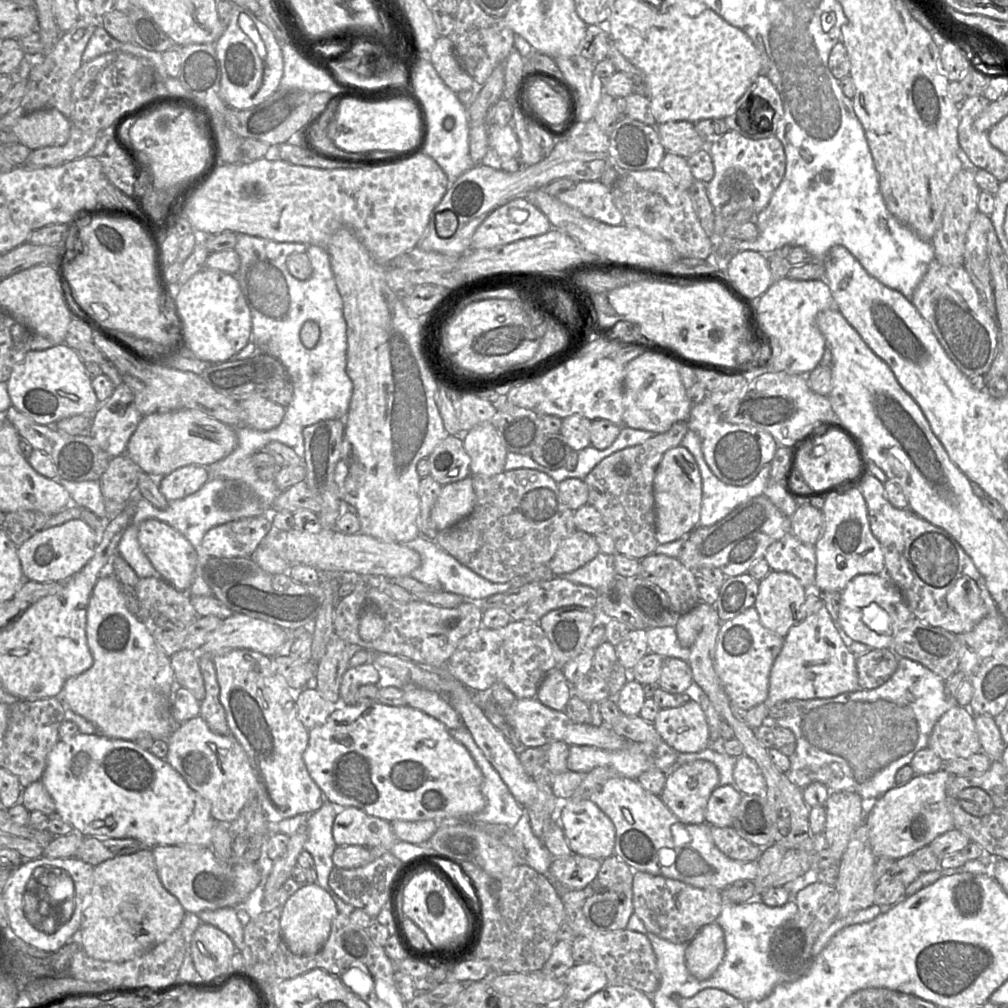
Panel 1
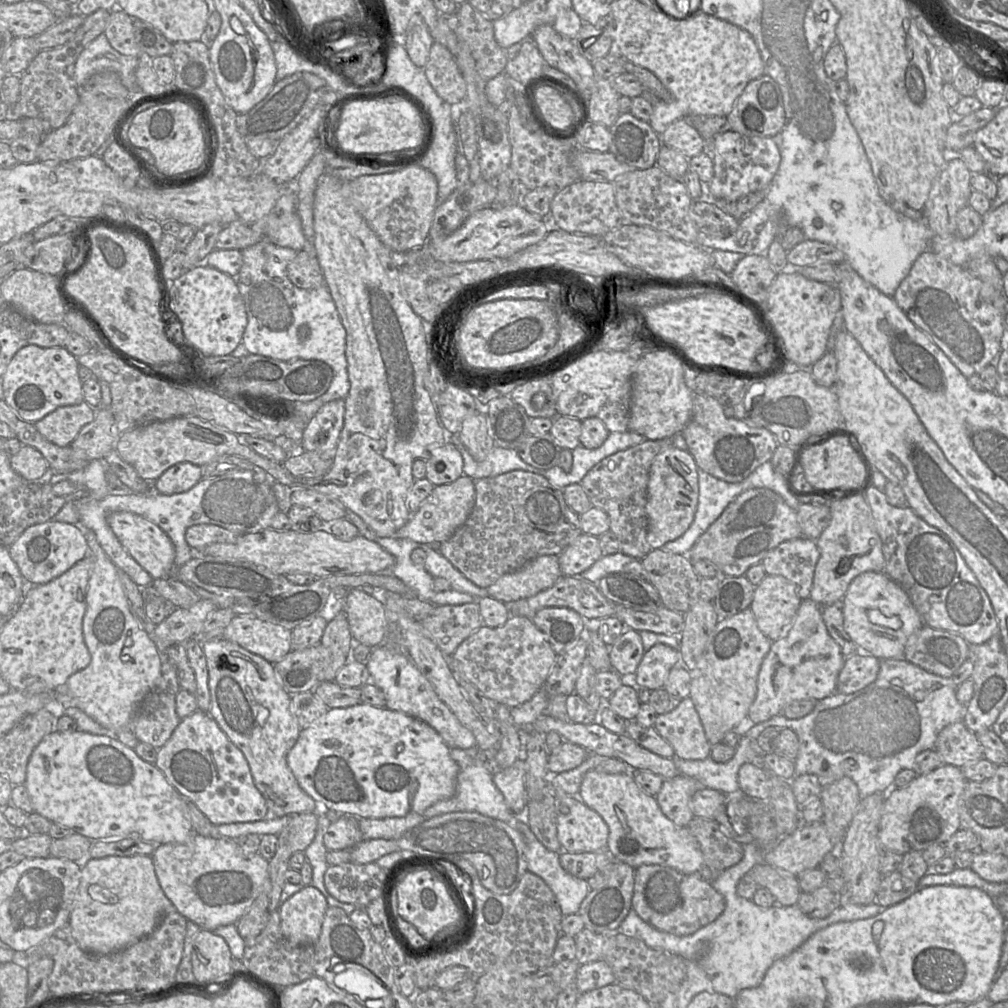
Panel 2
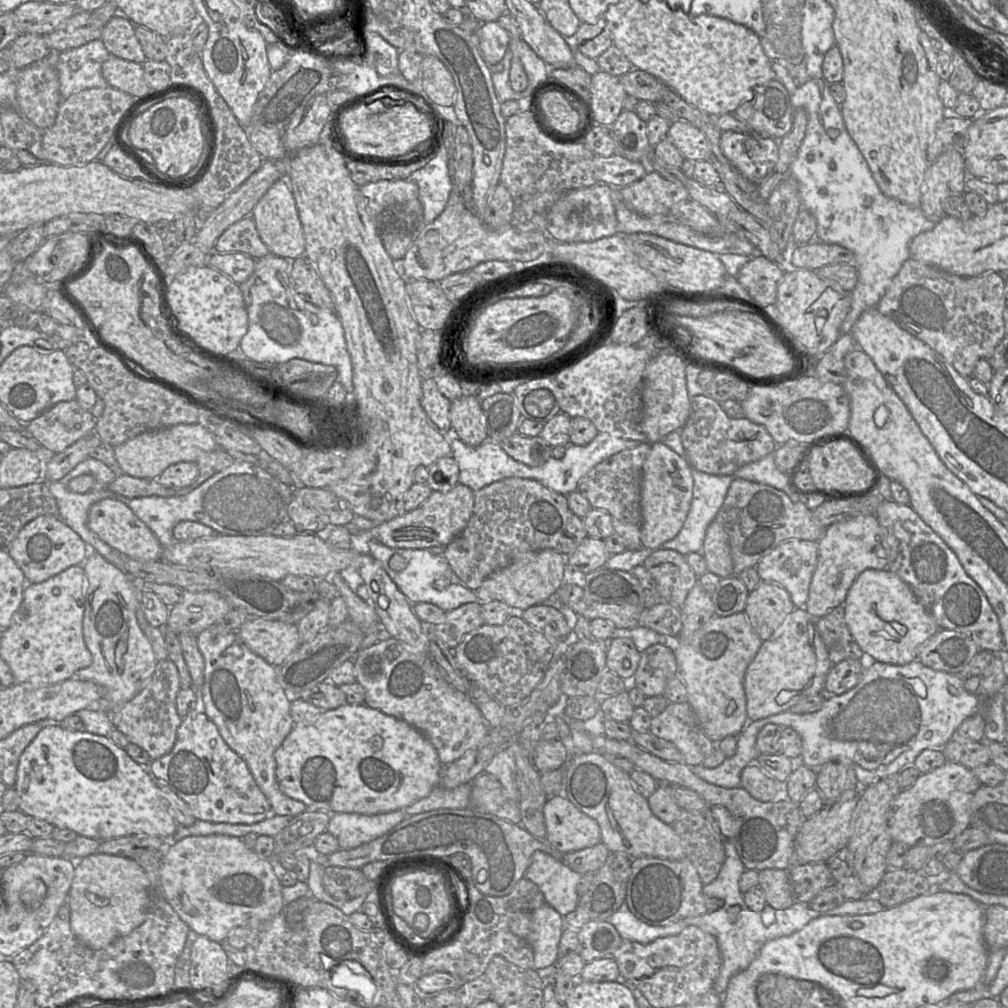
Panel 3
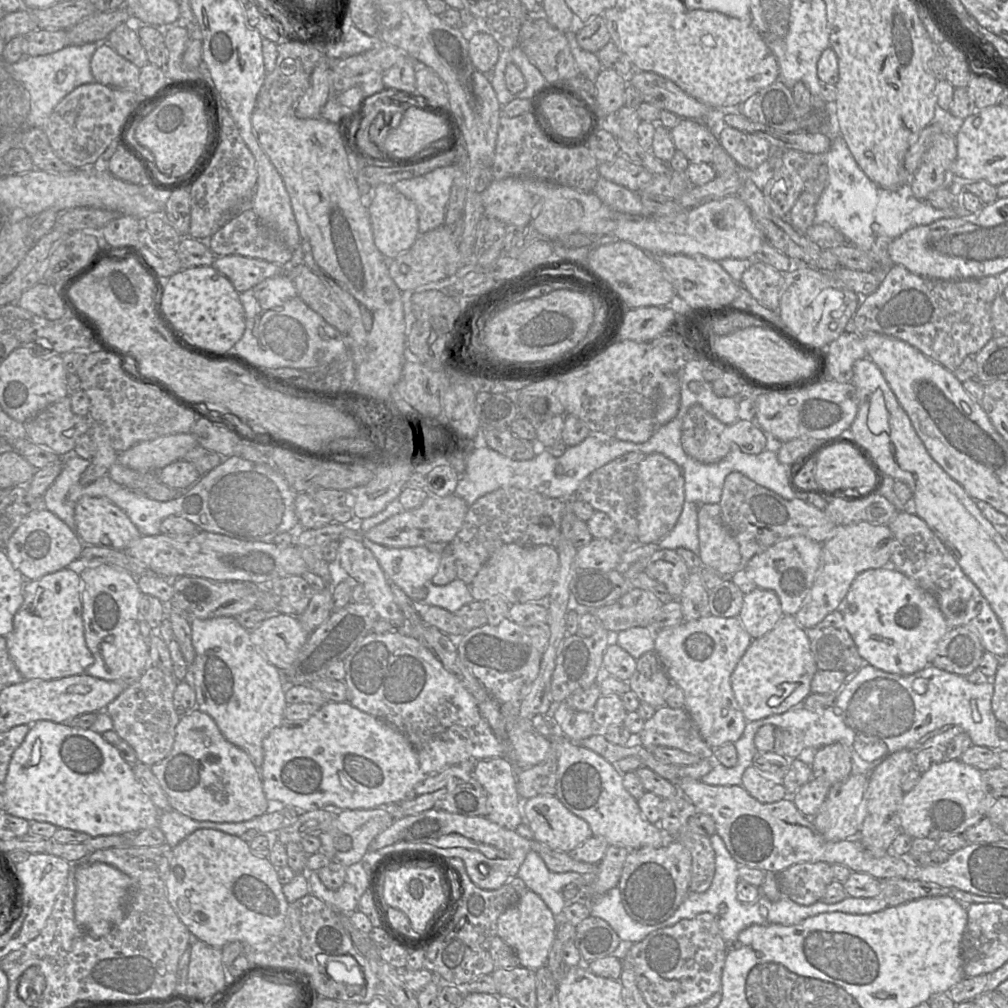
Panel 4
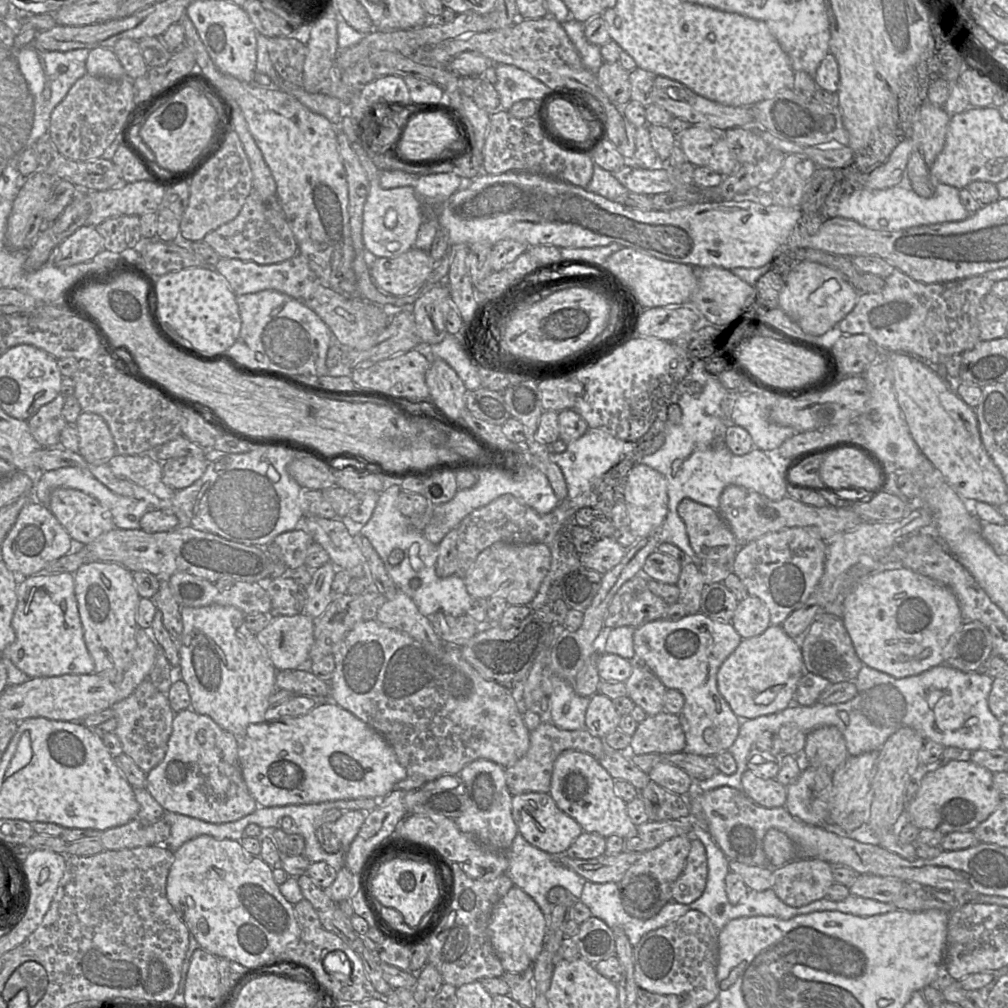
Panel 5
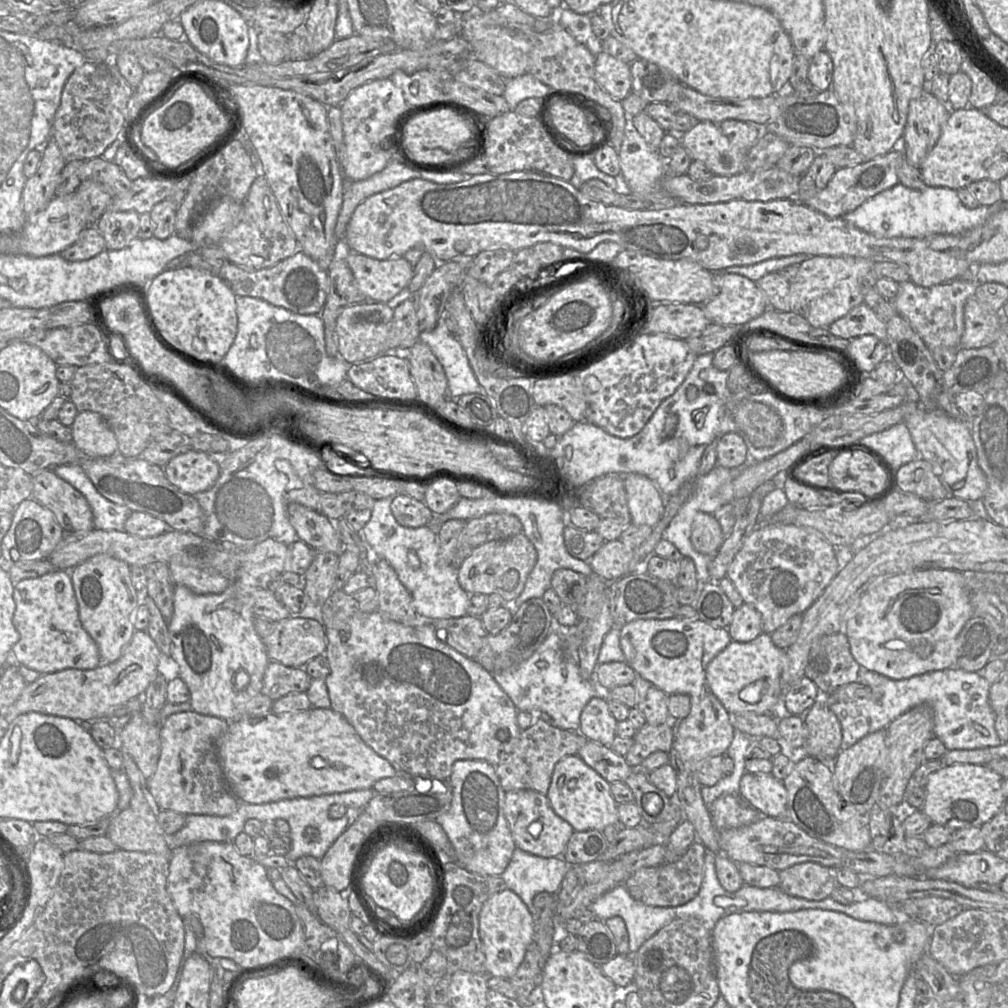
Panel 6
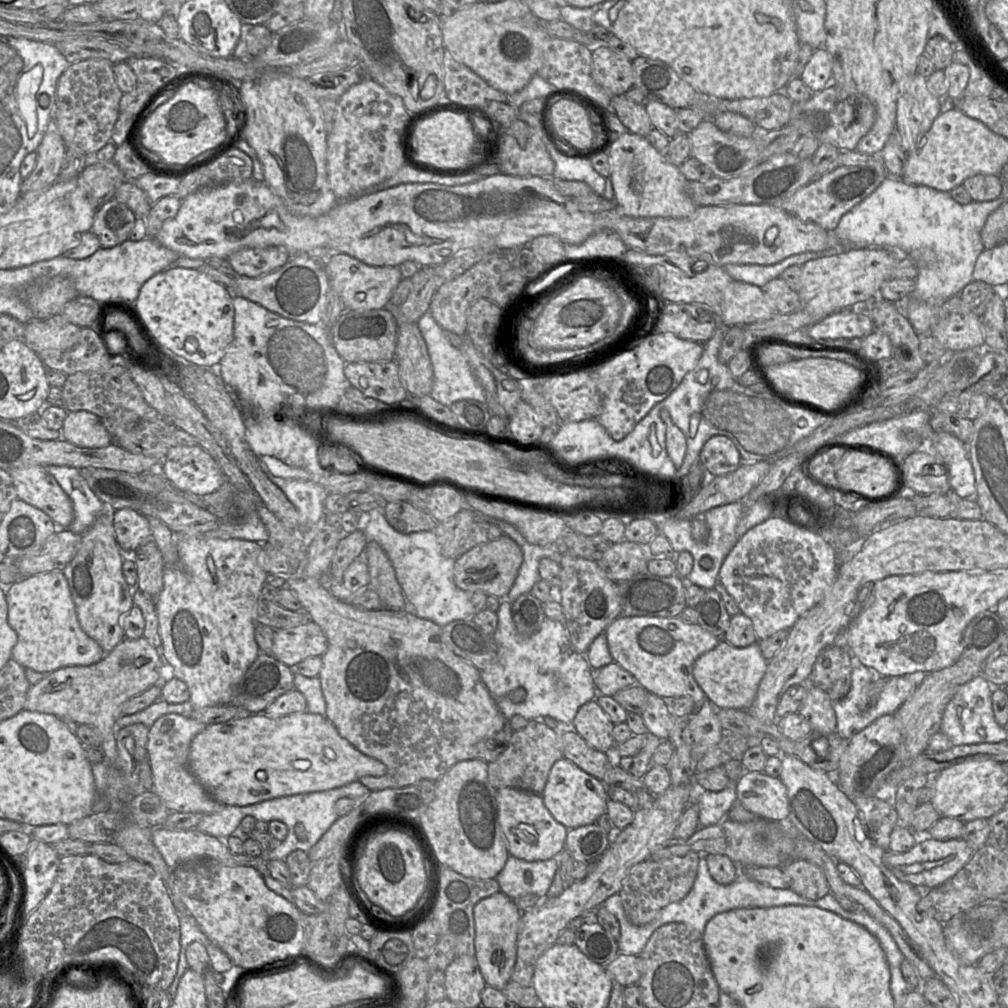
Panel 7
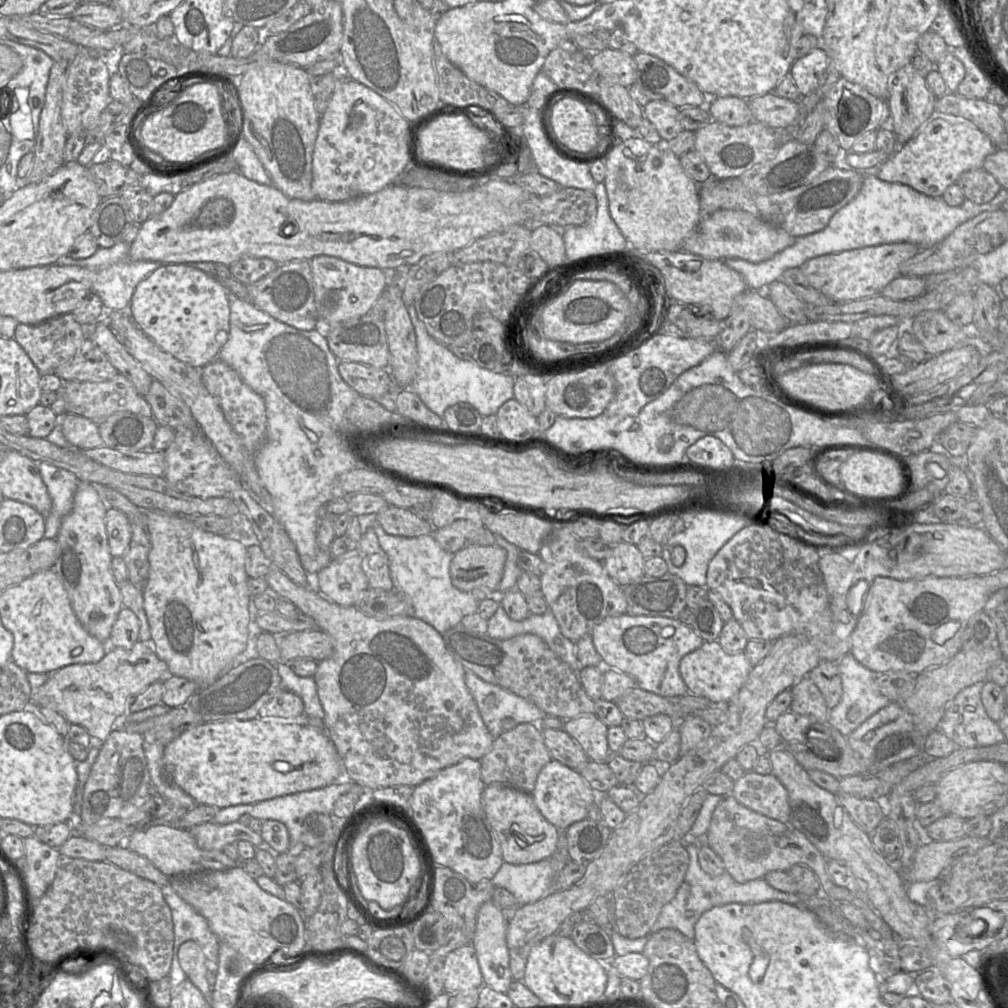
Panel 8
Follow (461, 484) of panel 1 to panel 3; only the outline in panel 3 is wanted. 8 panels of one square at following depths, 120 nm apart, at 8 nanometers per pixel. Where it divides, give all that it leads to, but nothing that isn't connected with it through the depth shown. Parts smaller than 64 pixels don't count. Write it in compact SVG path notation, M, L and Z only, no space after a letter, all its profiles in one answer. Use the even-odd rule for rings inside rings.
M457 483L450 491L432 491L430 496L416 509L379 525L371 530L357 531L365 541L377 540L390 548L428 549L434 546L446 547L467 525L474 504L474 491L468 486Z

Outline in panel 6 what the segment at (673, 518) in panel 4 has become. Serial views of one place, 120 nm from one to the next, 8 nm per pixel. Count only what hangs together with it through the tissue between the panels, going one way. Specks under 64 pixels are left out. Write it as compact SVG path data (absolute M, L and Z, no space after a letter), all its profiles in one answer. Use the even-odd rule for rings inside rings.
M630 473L624 475L624 487L632 523L654 527L664 512L666 501L657 485L644 475Z

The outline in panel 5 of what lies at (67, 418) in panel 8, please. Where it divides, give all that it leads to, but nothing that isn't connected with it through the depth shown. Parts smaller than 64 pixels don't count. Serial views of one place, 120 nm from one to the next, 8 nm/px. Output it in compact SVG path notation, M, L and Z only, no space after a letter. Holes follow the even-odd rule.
M82 412L74 426L79 434L79 453L88 463L99 465L117 454L113 435L102 416Z

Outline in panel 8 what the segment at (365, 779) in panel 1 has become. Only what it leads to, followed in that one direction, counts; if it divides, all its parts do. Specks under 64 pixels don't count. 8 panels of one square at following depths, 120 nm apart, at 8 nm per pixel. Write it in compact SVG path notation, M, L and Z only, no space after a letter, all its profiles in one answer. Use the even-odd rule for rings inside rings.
M256 717L202 723L180 733L163 755L164 772L170 780L199 804L225 808L252 804L283 795L322 788L344 774L344 763L324 729L312 725L309 717Z

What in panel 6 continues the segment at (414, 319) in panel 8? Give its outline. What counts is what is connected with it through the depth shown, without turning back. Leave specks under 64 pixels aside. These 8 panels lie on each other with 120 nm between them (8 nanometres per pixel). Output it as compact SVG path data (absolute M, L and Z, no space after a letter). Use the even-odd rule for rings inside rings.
M444 316L431 331L422 330L420 341L428 345L447 377L447 398L457 400L465 394L485 393L478 382L460 342L449 334Z

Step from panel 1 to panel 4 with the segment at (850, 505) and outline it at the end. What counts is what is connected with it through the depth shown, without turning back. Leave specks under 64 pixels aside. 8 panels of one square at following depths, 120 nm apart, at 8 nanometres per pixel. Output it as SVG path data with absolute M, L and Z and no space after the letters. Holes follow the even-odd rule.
M865 521L837 525L834 533L822 544L822 557L814 583L805 603L795 614L797 623L810 629L829 613L839 610L854 579L870 569L890 566L894 537L888 525L874 525Z

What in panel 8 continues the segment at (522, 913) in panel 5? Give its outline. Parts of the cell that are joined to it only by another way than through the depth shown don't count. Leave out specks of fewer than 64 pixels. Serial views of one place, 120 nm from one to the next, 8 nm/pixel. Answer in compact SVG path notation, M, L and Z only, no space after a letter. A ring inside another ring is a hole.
M492 900L479 909L472 945L484 984L506 993L513 981L506 943L508 921Z

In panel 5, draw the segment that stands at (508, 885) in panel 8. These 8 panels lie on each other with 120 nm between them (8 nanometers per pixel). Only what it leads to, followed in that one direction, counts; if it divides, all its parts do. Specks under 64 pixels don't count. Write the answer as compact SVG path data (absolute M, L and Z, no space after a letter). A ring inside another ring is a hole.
M519 833L514 838L511 847L505 852L509 861L508 868L505 872L514 886L522 889L528 894L539 906L546 918L549 918L554 905L548 902L548 891L556 886L563 887L568 890L575 899L579 899L583 886L587 881L573 870L563 866L559 860L559 856L552 856L527 842Z

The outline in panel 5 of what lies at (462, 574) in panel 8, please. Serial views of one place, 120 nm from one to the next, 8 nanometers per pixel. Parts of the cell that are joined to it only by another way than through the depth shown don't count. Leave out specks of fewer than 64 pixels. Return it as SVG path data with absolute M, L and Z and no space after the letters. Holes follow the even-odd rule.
M496 542L484 549L469 568L464 583L472 598L499 596L509 605L529 605L551 565L551 552L544 543Z

